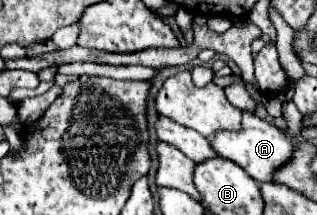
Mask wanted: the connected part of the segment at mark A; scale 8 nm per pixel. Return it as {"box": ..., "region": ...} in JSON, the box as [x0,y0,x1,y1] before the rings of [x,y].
{"box":[212,111,294,183],"region":[[[244,111],[244,119],[242,119],[242,131],[238,131],[238,133],[228,133],[228,131],[216,133],[212,147],[220,157],[240,165],[258,183],[270,183],[272,175],[282,165],[286,165],[294,153],[294,145],[288,141],[284,131],[280,131],[276,125],[272,125],[272,123],[252,115],[252,113],[246,113],[246,111]]]}

